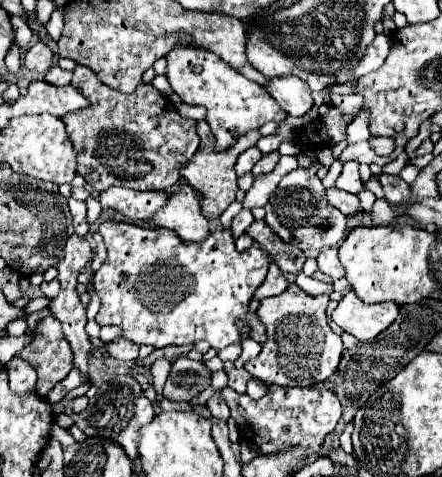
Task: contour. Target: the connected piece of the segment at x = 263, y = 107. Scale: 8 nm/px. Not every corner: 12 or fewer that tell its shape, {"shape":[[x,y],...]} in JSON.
{"shape":[[180,45],[166,79],[204,105],[214,151],[284,121],[262,85],[218,55]]}

